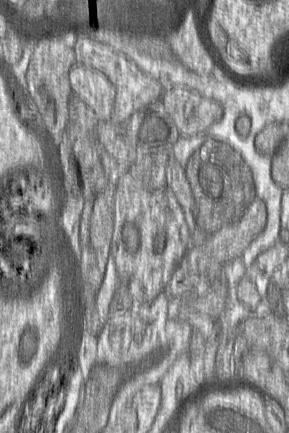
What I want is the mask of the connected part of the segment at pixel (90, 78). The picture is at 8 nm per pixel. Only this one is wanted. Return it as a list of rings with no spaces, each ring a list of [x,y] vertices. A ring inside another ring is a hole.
[[[76,62],[70,69],[69,79],[73,94],[94,111],[99,121],[109,121],[116,89],[107,76]]]

